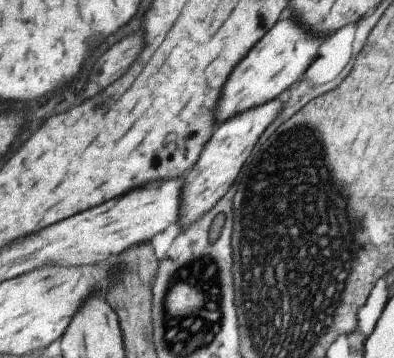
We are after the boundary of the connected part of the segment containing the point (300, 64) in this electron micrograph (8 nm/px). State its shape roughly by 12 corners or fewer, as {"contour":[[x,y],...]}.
{"contour":[[291,18],[235,66],[221,126],[301,80],[325,40]]}

